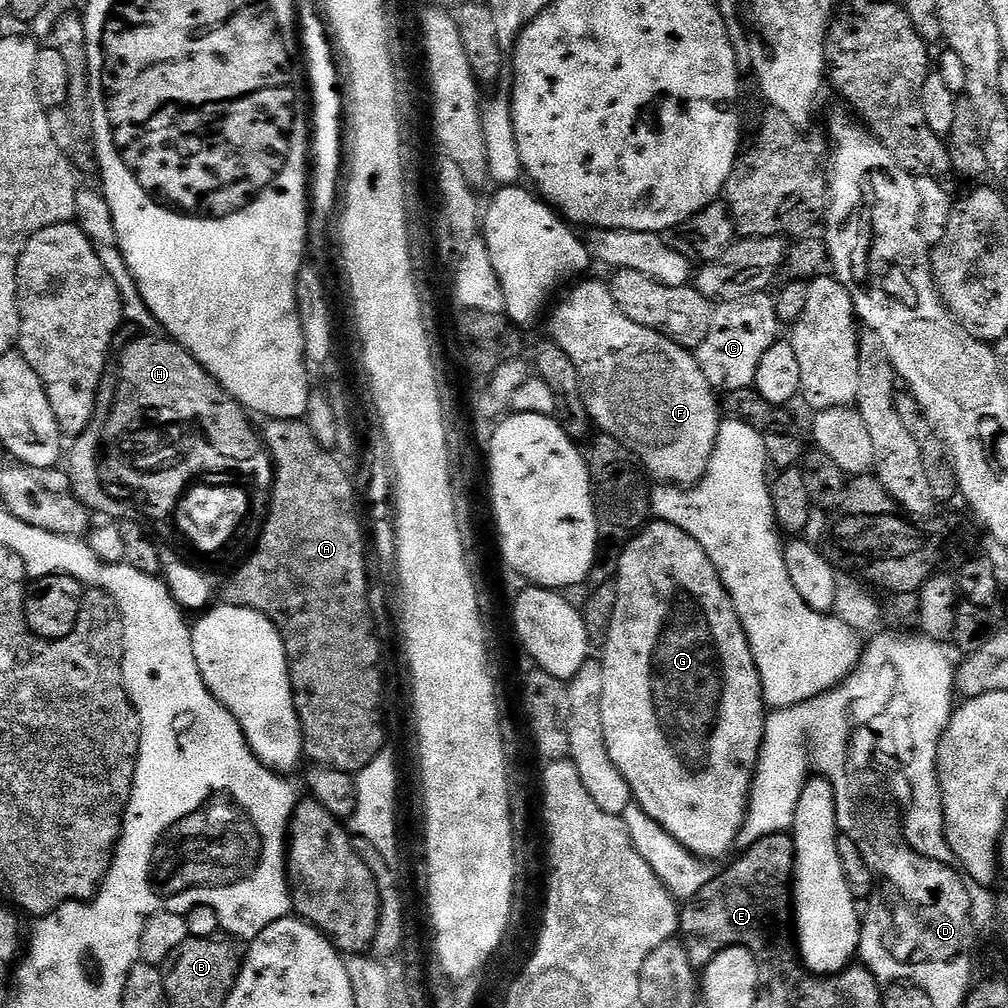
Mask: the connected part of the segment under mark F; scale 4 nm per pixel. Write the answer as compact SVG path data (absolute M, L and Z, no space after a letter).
M587 280L580 282L585 284L577 283L577 288L556 309L551 309L552 321L548 324L547 335L555 344L562 346L562 350L566 350L574 361L584 385L591 423L597 424L601 433L625 444L644 465L653 481L668 486L700 483L710 466L722 423L722 408L712 383L706 374L702 374L702 366L698 366L695 355L689 349L660 332L638 326L638 322L630 322L630 318L618 310L607 283Z

